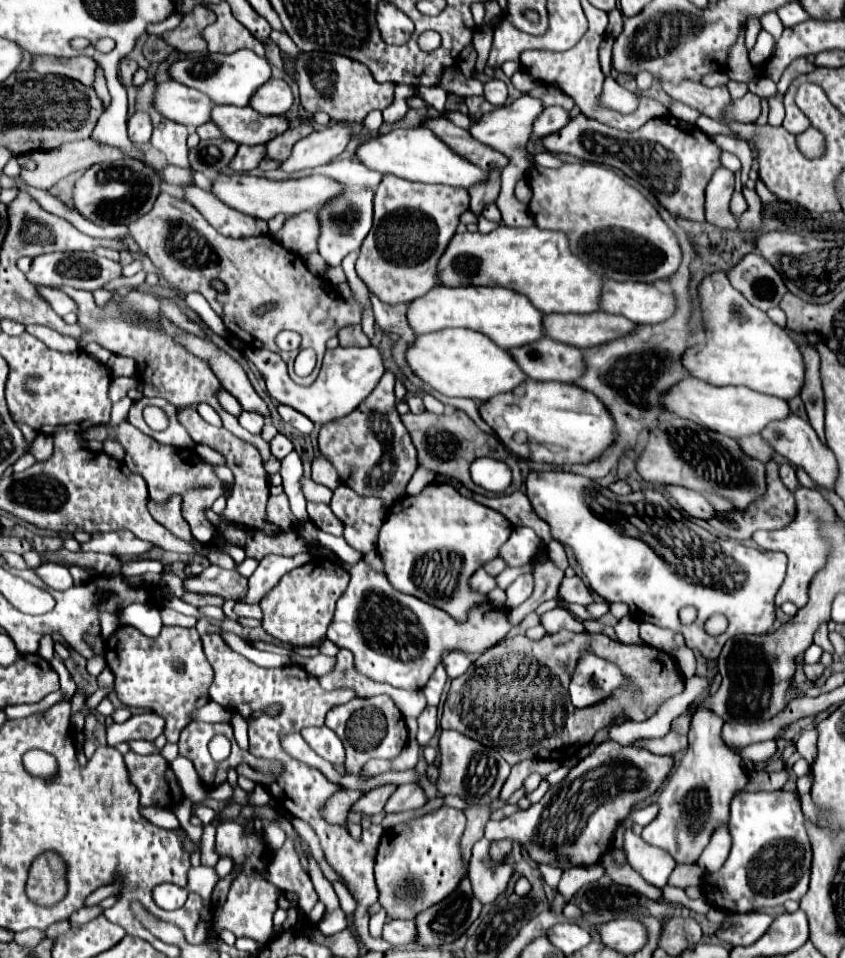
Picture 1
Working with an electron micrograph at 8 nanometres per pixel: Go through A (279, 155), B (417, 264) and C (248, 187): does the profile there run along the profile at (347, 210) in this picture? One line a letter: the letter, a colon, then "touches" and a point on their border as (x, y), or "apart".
A: apart
B: touches (371, 221)
C: touches (333, 201)

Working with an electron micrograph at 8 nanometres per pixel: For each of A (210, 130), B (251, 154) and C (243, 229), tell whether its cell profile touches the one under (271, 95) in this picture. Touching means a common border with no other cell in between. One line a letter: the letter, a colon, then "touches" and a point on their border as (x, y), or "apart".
A: apart
B: apart
C: apart

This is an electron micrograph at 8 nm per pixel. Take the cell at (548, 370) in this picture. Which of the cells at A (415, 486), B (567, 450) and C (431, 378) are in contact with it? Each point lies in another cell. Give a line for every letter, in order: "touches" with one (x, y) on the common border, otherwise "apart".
A: apart
B: touches (551, 380)
C: touches (518, 363)

